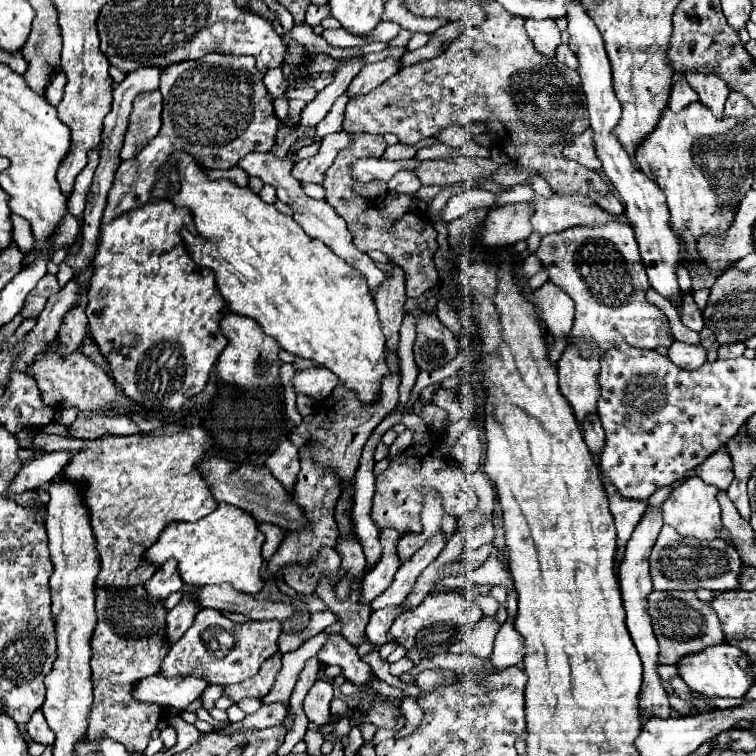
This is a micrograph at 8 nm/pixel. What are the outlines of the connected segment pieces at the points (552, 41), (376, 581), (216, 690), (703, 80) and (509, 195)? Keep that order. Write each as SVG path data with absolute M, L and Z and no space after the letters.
M525 20L525 30L535 42L537 52L549 58L555 56L555 50L561 44L561 36L555 20Z
M395 530L383 532L381 536L383 558L375 568L371 568L371 572L365 574L365 580L363 580L361 600L365 600L365 604L371 604L371 600L377 598L393 582L393 576L401 566L397 558L397 542L399 542L399 534Z
M211 684L211 688L207 688L203 694L201 694L201 700L203 700L203 708L211 710L215 706L215 700L223 696L223 686L219 684Z
M691 70L685 74L685 80L699 92L699 100L715 114L723 116L723 104L729 96L727 84L713 72Z
M513 186L511 190L497 194L499 206L501 206L501 204L507 204L507 202L513 202L513 200L523 200L523 202L527 202L527 200L533 200L533 196L535 196L535 192L533 192L531 186Z

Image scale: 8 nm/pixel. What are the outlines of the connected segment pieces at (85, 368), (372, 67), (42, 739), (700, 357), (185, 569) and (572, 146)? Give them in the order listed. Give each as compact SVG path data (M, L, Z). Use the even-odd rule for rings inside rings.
M57 340L51 344L51 348L39 356L39 360L33 364L31 374L35 376L41 396L45 398L45 404L51 408L79 408L81 412L95 412L105 410L105 406L115 400L115 386L113 382L99 370L89 358L85 358L79 350L73 352L69 358L59 358L55 354Z
M385 58L385 60L373 62L373 64L365 64L363 70L349 84L349 90L347 90L349 96L371 92L379 84L383 84L387 78L397 74L399 68L401 68L401 60L399 58Z
M41 710L33 714L33 718L27 724L27 734L33 742L39 742L43 746L53 746L53 730L47 726L47 720Z
M675 342L669 348L669 360L673 360L673 364L693 370L699 368L707 362L707 352L703 346L691 346L691 344L683 344L683 342Z
M221 502L215 512L209 516L181 524L169 524L159 540L147 550L145 558L157 566L161 566L169 556L175 556L179 562L179 574L185 584L205 586L205 584L233 584L239 592L255 594L263 588L261 572L261 544L265 536L259 530L253 516L243 512L237 506Z
M585 130L581 136L577 136L573 142L569 142L563 150L563 156L569 160L579 162L585 168L591 170L599 170L601 168L601 160L595 154L595 146L593 146L593 130Z

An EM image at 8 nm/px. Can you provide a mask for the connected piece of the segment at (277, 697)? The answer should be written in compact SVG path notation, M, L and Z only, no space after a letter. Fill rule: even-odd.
M333 624L325 632L307 640L299 650L283 654L283 667L276 676L271 692L267 696L263 696L263 700L261 700L263 704L271 704L271 702L289 704L289 696L293 692L293 686L297 682L297 676L299 676L303 664L321 650L321 644L325 644L325 640L327 640L327 632L339 632L339 628Z

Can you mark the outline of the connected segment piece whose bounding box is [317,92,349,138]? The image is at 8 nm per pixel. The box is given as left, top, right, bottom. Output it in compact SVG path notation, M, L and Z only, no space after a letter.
M345 92L341 98L335 100L331 112L317 124L317 136L319 136L319 138L325 138L327 134L333 134L333 132L343 130L343 128L341 128L341 122L343 122L343 118L345 118L343 112L345 112L345 104L347 104L347 102L349 102L347 92Z

